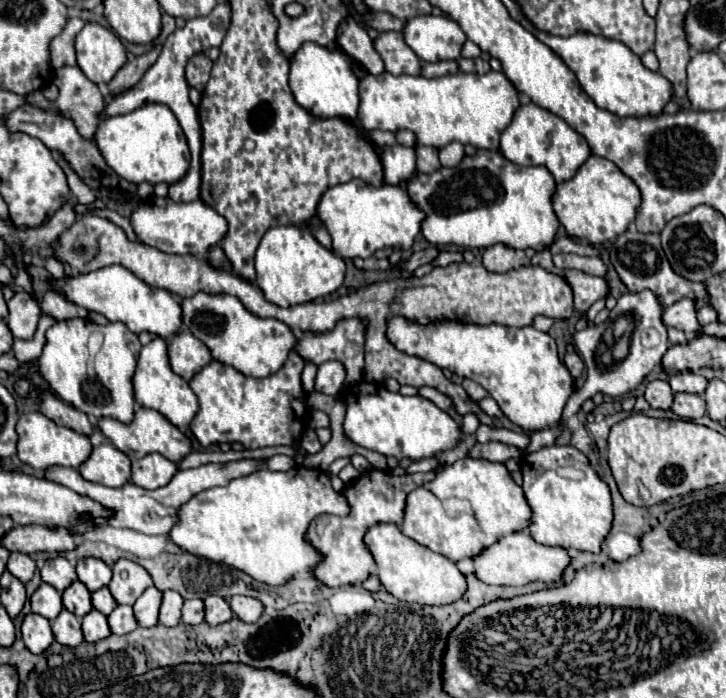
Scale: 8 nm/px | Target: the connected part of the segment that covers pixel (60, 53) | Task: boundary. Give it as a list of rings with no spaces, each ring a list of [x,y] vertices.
[[[70,18],[66,28],[52,40],[50,44],[50,60],[54,68],[76,66],[76,52],[74,52],[74,38],[84,28],[86,20],[82,18]]]

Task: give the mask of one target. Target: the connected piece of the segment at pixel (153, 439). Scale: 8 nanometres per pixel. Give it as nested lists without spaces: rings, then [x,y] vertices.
[[[138,406],[136,408],[136,416],[130,424],[122,424],[118,420],[112,420],[112,418],[100,418],[98,420],[98,426],[102,430],[102,434],[106,438],[112,440],[112,444],[124,452],[130,460],[140,460],[144,458],[146,454],[152,454],[152,452],[158,452],[162,454],[164,458],[172,460],[172,462],[180,462],[184,456],[188,456],[192,452],[192,442],[186,434],[182,434],[170,420],[166,420],[160,412],[156,410],[150,410],[150,408],[142,408]]]

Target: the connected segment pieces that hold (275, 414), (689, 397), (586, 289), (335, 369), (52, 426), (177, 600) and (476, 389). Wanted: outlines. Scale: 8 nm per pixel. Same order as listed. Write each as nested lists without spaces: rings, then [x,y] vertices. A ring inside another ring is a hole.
[[[296,350],[290,352],[286,364],[276,374],[266,376],[266,378],[248,378],[242,372],[234,370],[232,366],[226,366],[222,362],[210,362],[190,380],[190,388],[194,390],[200,402],[200,410],[190,424],[192,434],[202,446],[220,444],[220,442],[228,442],[228,444],[240,442],[244,444],[246,450],[254,450],[254,448],[264,448],[264,446],[294,444],[296,440],[300,440],[300,436],[304,434],[304,428],[308,426],[306,392],[302,390],[302,382],[300,382],[302,368],[304,368],[304,358]]]
[[[680,392],[680,394],[674,396],[672,412],[678,414],[680,418],[684,418],[684,420],[698,420],[706,414],[706,404],[704,404],[702,396]]]
[[[568,270],[568,272],[562,272],[562,274],[572,288],[574,308],[578,312],[586,312],[598,298],[608,296],[606,280],[600,278],[600,276],[590,276],[590,274],[576,272],[576,270]]]
[[[336,360],[324,362],[318,368],[314,390],[322,392],[322,394],[338,394],[338,390],[344,384],[344,378],[346,378],[346,372],[340,362],[336,362]]]
[[[40,412],[22,414],[18,420],[18,458],[30,466],[34,472],[44,472],[50,466],[66,466],[66,468],[78,468],[84,460],[88,460],[92,452],[90,438],[84,434],[78,434],[66,426],[58,426],[50,418],[46,418]]]
[[[164,592],[162,596],[162,606],[160,606],[160,624],[164,626],[176,626],[182,616],[182,596],[178,592]]]
[[[464,380],[464,382],[462,382],[462,388],[468,392],[468,396],[470,396],[474,402],[482,400],[484,396],[488,396],[488,392],[486,392],[480,384],[476,384],[474,380]]]

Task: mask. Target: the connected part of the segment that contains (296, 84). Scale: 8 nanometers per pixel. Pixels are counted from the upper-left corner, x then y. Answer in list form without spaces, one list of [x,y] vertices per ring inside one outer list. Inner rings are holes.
[[[314,42],[304,44],[290,60],[290,88],[300,106],[310,110],[314,116],[332,118],[340,116],[346,120],[356,118],[358,110],[358,80],[352,72],[352,58],[338,50],[330,52]]]

